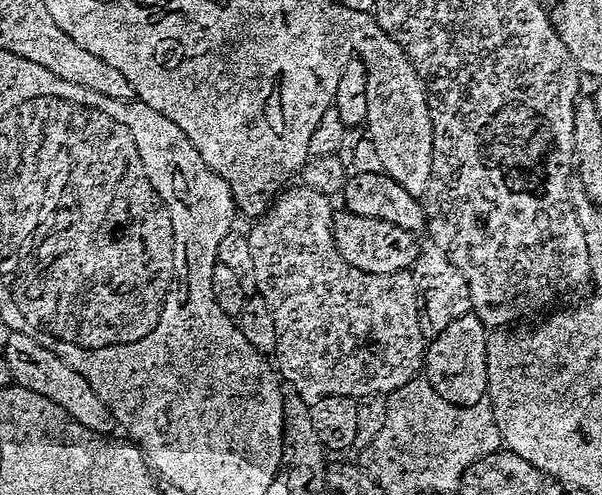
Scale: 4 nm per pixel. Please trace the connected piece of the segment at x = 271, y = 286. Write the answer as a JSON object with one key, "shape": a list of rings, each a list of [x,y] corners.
{"shape":[[[291,185],[275,196],[265,214],[250,224],[251,231],[246,232],[249,241],[250,256],[254,260],[254,271],[257,272],[257,294],[264,299],[273,309],[273,321],[277,325],[277,345],[273,356],[274,366],[281,376],[282,382],[292,387],[302,399],[309,403],[321,401],[321,397],[349,397],[356,401],[367,395],[388,396],[391,392],[401,389],[410,379],[416,378],[424,370],[425,352],[428,340],[423,334],[421,317],[419,316],[419,302],[417,301],[417,285],[413,285],[413,277],[410,271],[398,271],[397,273],[365,273],[349,261],[341,257],[337,249],[337,241],[333,241],[333,221],[335,211],[331,203],[332,196],[318,192],[304,185]]]}

